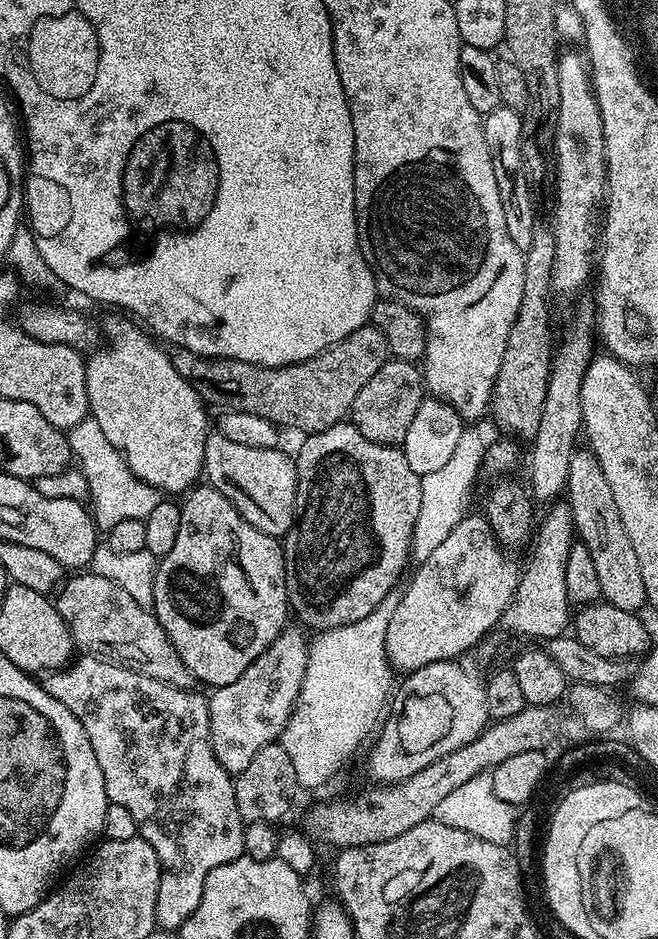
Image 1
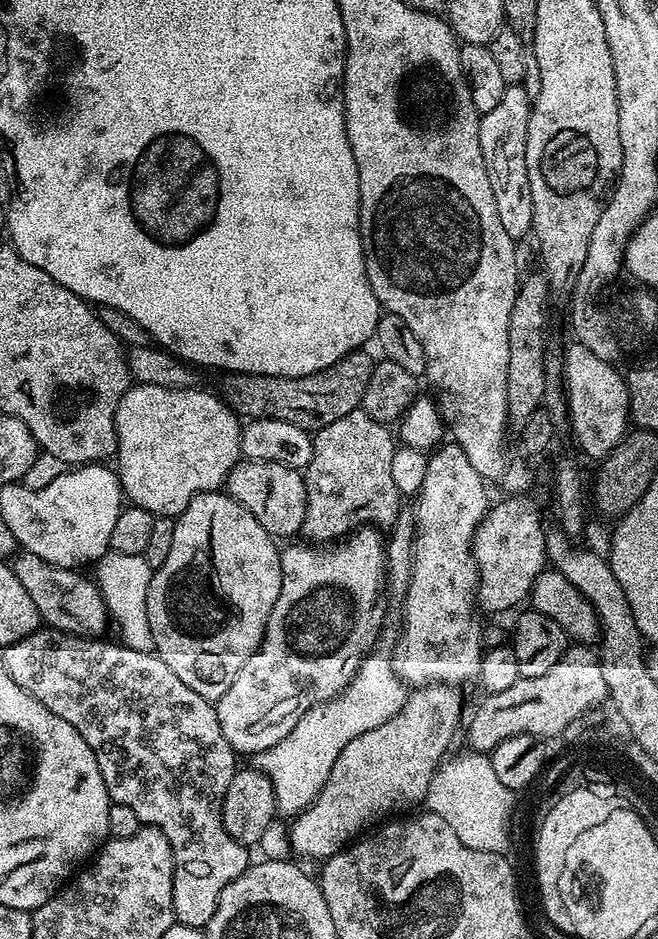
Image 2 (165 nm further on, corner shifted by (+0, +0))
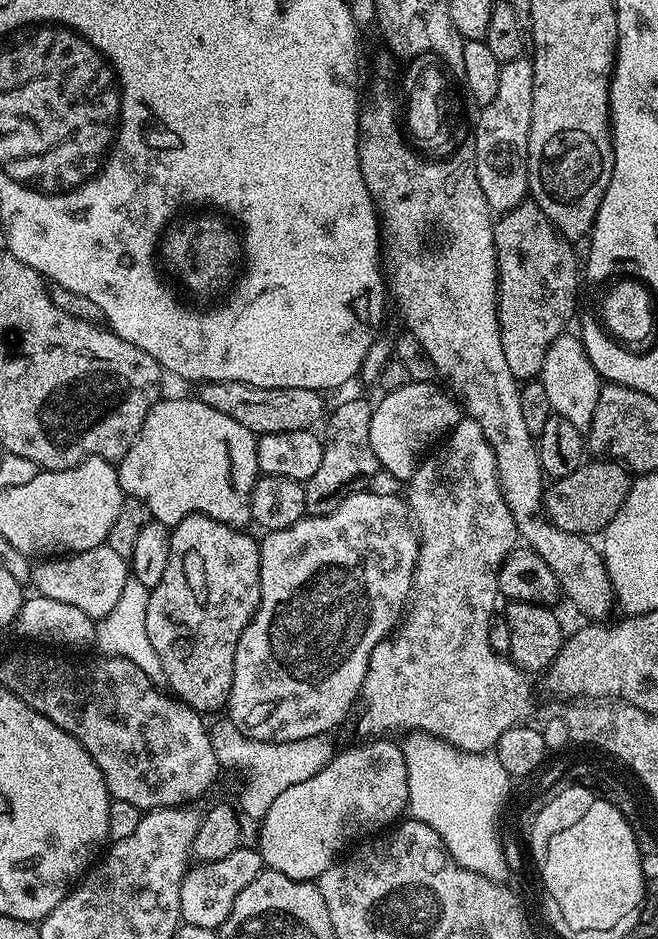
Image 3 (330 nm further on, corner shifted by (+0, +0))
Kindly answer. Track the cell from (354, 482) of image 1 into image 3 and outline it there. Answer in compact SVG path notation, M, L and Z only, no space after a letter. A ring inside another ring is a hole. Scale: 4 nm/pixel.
M348 400L336 408L336 413L329 415L328 436L323 437L324 453L318 471L304 484L306 498L305 513L310 516L325 516L333 512L337 505L336 492L345 491L344 484L352 484L355 480L371 478L381 467L378 458L371 449L370 424L373 405L364 400Z

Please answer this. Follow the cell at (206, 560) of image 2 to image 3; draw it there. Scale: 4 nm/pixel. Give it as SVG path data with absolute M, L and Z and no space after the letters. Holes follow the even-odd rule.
M195 515L182 518L182 522L178 522L171 529L171 533L170 562L166 562L166 574L162 574L162 582L158 582L158 586L151 589L150 602L146 606L146 634L150 638L150 646L154 646L154 654L158 654L158 662L162 662L164 679L167 687L174 693L175 699L181 704L187 704L196 712L209 714L208 712L216 712L219 708L221 711L227 705L234 678L234 654L238 650L242 630L246 630L252 615L256 613L256 607L260 604L260 546L257 537L247 536L249 534L247 531L231 528L222 522L211 520L208 516Z

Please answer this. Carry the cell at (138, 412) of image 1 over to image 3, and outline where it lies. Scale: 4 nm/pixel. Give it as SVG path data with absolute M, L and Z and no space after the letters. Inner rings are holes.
M161 398L157 400L156 405L150 410L150 414L146 414L146 422L142 422L142 430L138 434L134 446L130 446L128 453L118 462L120 489L124 492L125 497L133 496L138 498L138 502L146 502L152 519L169 526L175 526L178 522L182 522L182 518L187 516L198 515L208 516L211 520L217 520L231 528L247 529L249 527L247 524L251 525L253 523L252 491L258 477L261 475L260 467L258 466L258 454L256 453L257 439L257 433L246 430L246 426L242 426L242 422L234 422L234 418L226 418L226 414L221 414L219 410L214 410L214 406L206 406L206 402L195 398L189 398L189 400L167 400L167 398Z

